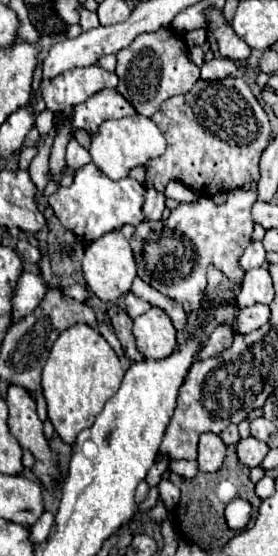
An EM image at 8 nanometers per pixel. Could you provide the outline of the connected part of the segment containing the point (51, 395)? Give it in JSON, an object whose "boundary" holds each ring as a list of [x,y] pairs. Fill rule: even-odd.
{"boundary":[[[76,324],[64,330],[54,342],[41,376],[41,389],[48,402],[48,418],[56,434],[66,444],[74,444],[76,434],[92,426],[96,414],[100,414],[104,408],[104,402],[116,394],[122,378],[124,370],[118,356],[96,328],[90,328],[88,324]]]}

